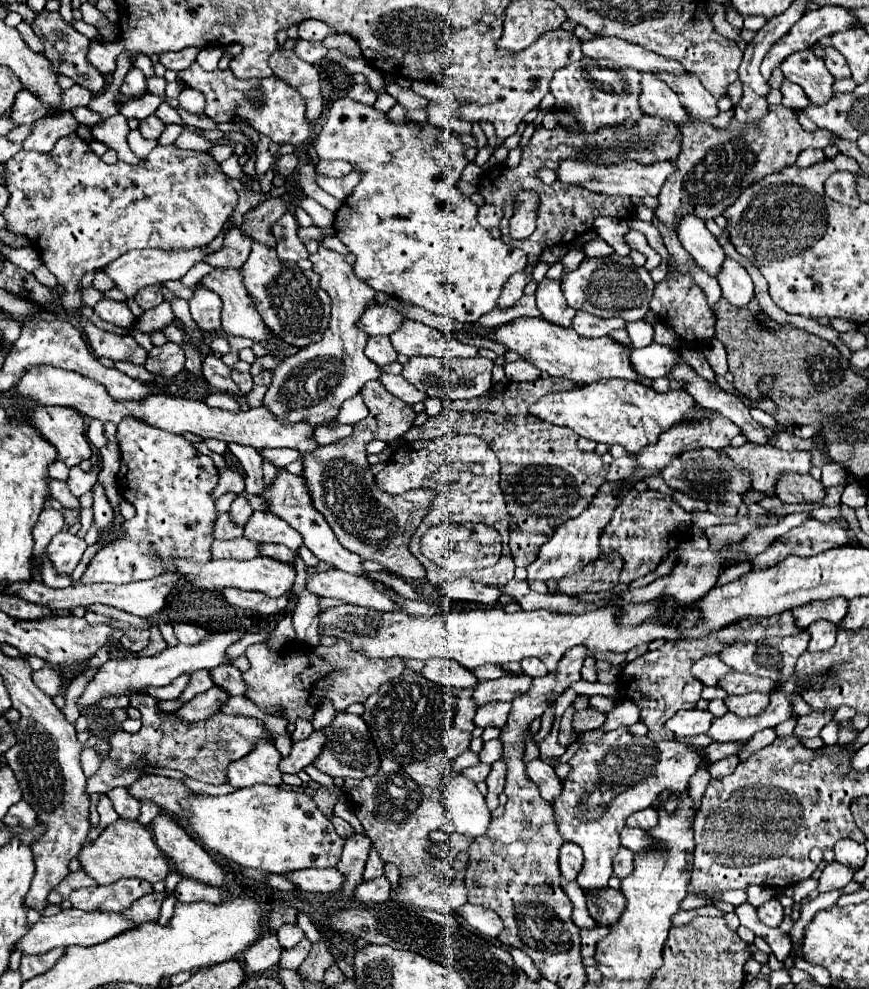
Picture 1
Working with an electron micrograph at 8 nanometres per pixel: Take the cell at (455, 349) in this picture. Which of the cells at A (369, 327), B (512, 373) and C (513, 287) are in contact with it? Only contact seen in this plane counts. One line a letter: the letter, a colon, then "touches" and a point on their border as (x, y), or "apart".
A: touches (397, 327)
B: apart
C: apart

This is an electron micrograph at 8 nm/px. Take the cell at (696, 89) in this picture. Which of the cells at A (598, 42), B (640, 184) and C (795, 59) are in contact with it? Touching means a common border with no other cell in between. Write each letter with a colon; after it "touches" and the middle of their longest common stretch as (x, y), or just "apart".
A: touches (671, 73)
B: apart
C: apart

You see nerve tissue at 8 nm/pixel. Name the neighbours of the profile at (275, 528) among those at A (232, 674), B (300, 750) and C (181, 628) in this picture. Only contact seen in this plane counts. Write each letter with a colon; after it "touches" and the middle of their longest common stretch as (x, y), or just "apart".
A: apart
B: apart
C: apart

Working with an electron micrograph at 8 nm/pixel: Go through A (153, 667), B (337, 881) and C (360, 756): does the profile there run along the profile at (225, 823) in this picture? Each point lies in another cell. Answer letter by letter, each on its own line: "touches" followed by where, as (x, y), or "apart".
A: apart
B: touches (309, 867)
C: apart

